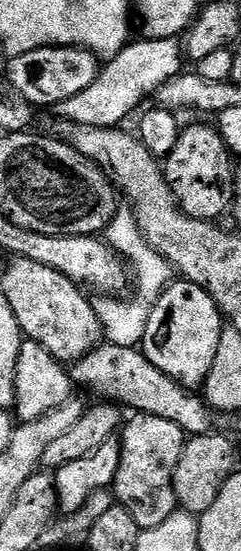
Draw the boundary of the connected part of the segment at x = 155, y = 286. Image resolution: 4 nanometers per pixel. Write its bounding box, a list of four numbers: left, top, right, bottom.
[94,212,174,349]

